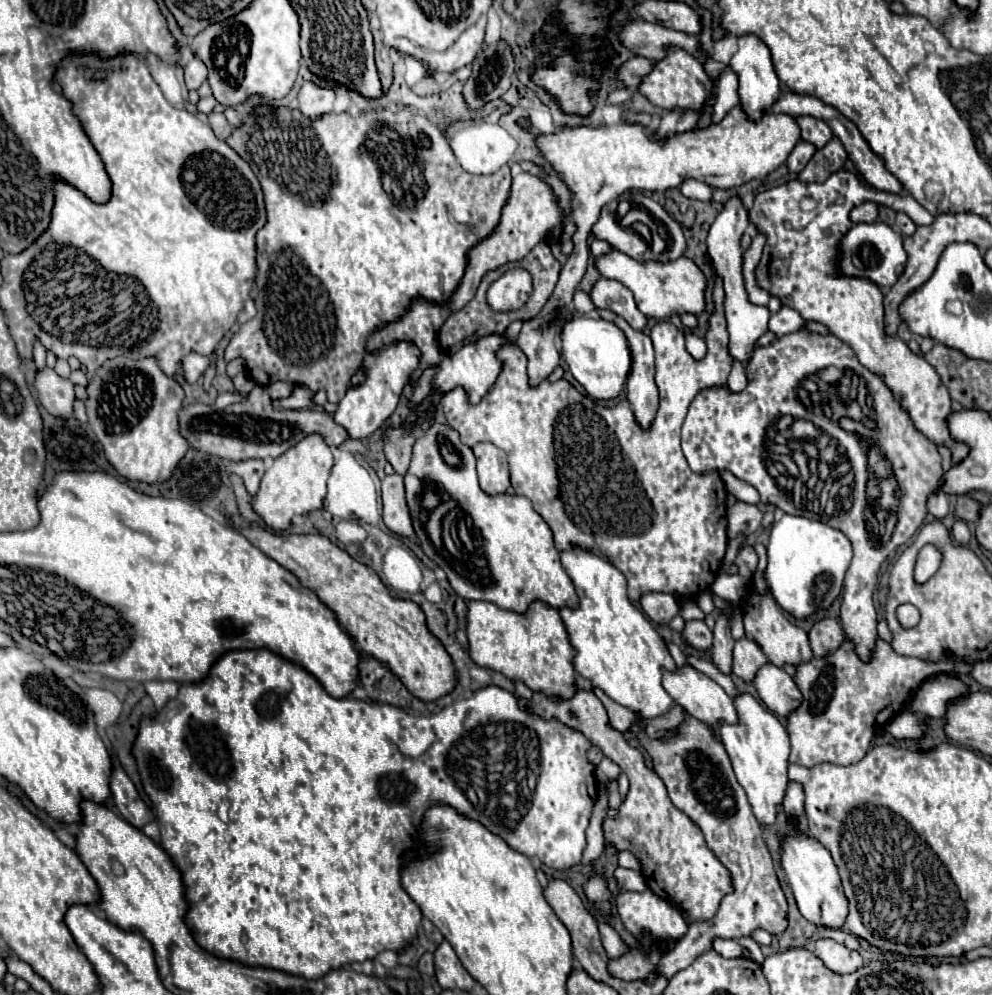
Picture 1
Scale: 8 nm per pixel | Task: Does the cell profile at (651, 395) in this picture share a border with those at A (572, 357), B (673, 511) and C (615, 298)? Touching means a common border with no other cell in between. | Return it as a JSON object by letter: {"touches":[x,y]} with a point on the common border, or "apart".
{"A":{"touches":[627,346]},"B":{"touches":[657,391]},"C":{"touches":[621,316]}}

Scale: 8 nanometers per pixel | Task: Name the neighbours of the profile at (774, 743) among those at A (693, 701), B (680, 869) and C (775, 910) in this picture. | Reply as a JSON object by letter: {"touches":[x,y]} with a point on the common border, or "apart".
{"A":{"touches":[736,715]},"B":"apart","C":{"touches":[740,784]}}

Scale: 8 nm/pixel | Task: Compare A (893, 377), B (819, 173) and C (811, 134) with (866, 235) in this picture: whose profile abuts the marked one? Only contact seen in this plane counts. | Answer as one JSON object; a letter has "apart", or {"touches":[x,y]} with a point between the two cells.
{"A":{"touches":[853,275]},"B":"apart","C":"apart"}

